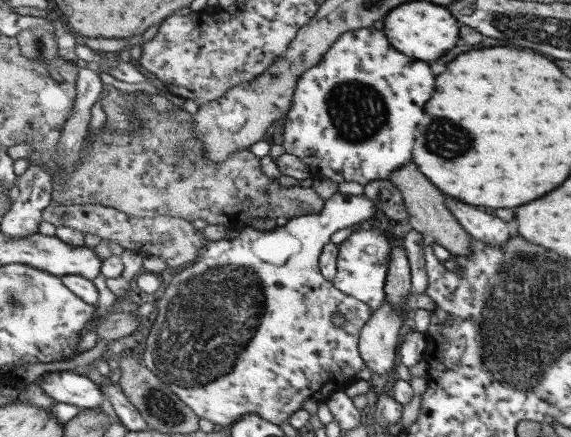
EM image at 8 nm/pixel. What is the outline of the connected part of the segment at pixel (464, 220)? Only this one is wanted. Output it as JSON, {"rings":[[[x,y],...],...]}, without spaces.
{"rings":[[[444,197],[444,205],[471,239],[500,247],[509,238],[509,230],[503,220],[495,216],[487,216],[485,212],[475,210],[473,206],[467,206],[451,197]]]}

